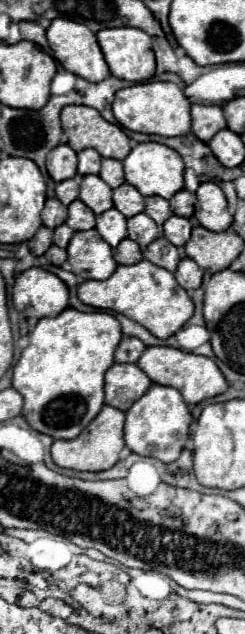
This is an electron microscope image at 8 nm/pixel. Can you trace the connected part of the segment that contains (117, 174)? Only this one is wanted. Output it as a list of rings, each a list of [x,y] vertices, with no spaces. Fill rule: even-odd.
[[[102,160],[102,170],[98,174],[110,188],[118,188],[124,184],[124,170],[120,160]]]

